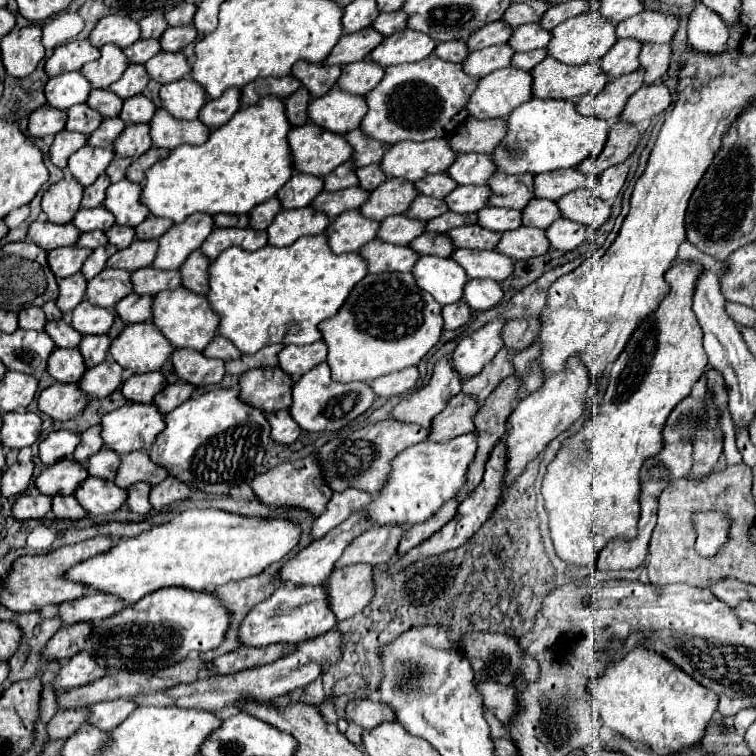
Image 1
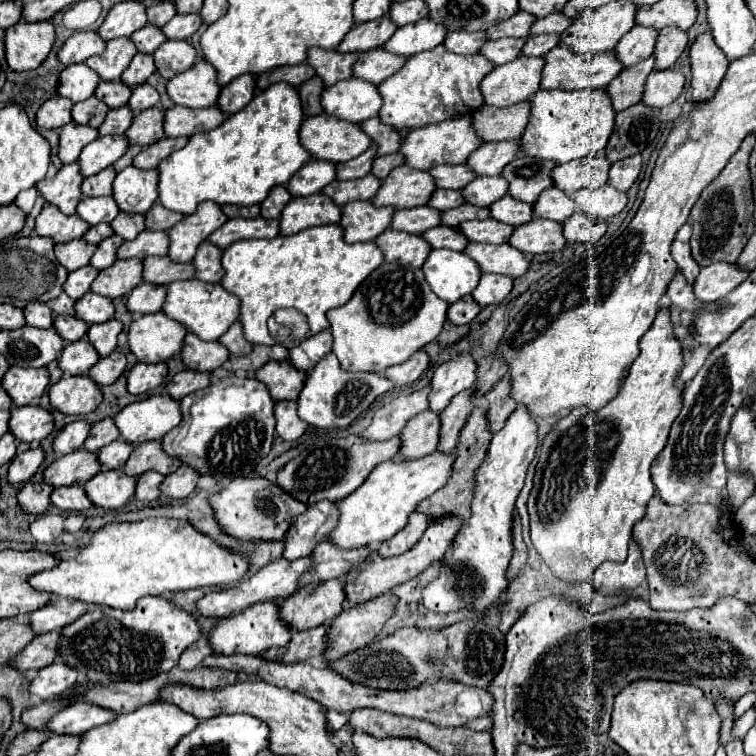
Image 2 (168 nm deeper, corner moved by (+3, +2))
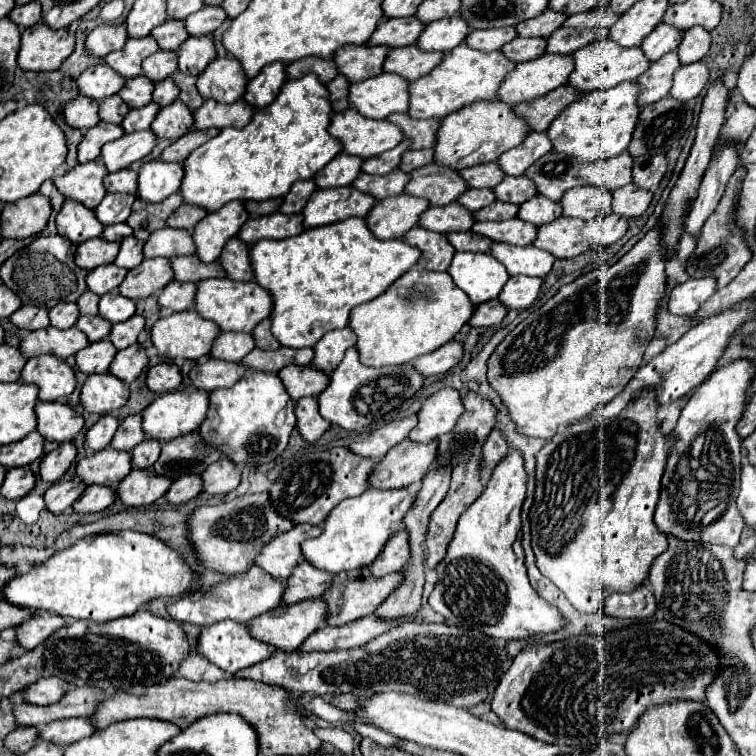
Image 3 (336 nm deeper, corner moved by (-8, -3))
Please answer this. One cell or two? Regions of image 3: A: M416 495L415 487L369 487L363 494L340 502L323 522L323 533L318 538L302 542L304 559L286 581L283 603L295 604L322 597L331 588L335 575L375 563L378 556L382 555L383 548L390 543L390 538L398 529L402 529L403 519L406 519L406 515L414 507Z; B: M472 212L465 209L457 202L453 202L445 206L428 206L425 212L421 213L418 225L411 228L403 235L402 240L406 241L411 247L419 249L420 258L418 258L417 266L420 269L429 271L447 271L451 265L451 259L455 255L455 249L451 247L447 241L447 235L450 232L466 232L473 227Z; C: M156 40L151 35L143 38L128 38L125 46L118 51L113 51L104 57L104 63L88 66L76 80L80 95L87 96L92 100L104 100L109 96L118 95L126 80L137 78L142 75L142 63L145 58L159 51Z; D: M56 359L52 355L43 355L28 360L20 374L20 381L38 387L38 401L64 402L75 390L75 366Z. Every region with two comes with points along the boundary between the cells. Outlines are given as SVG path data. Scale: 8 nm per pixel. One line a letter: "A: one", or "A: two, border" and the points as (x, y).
A: two, border (303, 559), (307, 559), (316, 567), (326, 569), (334, 575)
B: two, border (418, 224), (420, 227), (445, 235)
C: two, border (103, 63), (113, 69), (125, 81)
D: one

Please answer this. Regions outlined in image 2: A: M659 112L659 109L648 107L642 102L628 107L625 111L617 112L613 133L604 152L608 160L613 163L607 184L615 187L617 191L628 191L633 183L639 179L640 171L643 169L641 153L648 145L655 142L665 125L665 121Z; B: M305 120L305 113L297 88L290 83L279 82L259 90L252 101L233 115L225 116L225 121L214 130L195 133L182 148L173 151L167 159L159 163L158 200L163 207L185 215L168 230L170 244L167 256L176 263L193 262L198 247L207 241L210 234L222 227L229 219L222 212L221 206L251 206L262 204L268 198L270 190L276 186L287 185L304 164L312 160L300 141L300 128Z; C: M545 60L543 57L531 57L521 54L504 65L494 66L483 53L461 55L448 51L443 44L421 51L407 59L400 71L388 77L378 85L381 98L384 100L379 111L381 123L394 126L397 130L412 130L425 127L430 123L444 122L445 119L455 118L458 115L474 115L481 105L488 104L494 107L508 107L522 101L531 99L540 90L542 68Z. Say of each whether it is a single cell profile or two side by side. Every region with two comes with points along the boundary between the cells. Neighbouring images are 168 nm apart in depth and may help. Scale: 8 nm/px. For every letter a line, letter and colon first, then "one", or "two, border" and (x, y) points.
A: two, border (640, 154), (625, 156), (613, 164)
B: two, border (221, 205), (215, 201), (203, 201), (193, 212), (185, 215)
C: two, border (495, 66), (479, 82), (484, 104)

